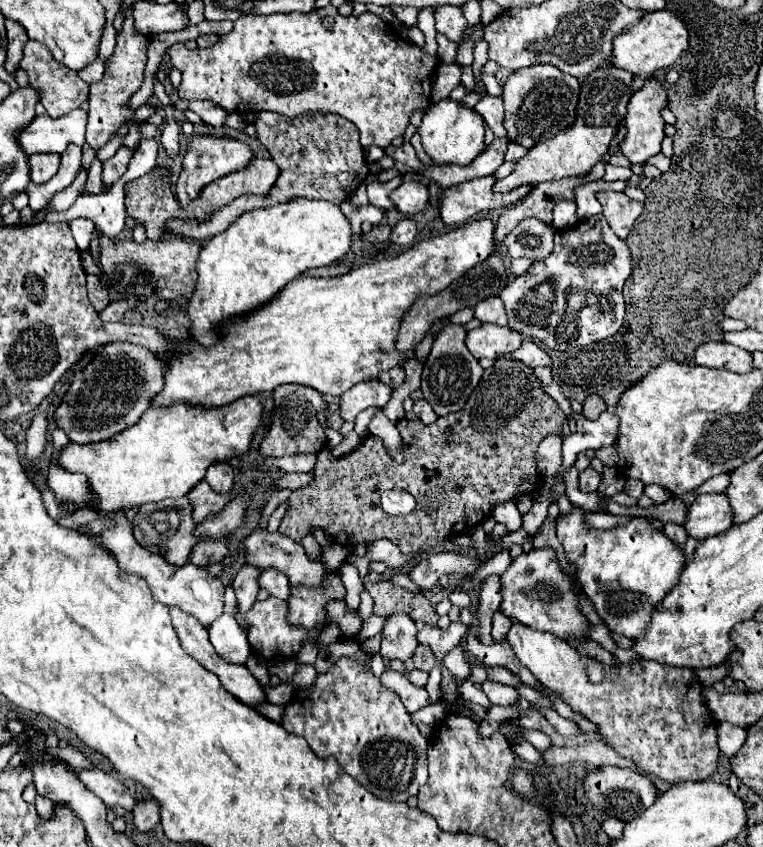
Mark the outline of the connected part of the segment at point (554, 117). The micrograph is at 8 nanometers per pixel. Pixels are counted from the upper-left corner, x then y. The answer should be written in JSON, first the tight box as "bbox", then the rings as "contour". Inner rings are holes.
{"bbox":[504,64,580,148],"contour":[[[538,64],[532,68],[524,68],[514,72],[504,84],[504,128],[508,140],[532,148],[538,142],[558,136],[566,128],[570,128],[576,120],[576,104],[578,104],[580,84],[574,76],[568,76],[548,64]]]}

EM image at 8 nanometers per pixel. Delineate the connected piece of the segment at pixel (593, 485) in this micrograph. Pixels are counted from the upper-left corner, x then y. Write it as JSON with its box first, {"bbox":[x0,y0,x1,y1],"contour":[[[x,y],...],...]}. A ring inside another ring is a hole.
{"bbox":[578,468,600,492],"contour":[[[586,468],[580,476],[578,476],[578,488],[582,492],[596,492],[600,486],[600,476],[592,470],[592,468]]]}

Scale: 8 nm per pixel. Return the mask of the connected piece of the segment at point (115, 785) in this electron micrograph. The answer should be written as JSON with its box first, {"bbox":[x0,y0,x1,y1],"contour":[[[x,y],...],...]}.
{"bbox":[76,768,136,810],"contour":[[[90,768],[90,770],[80,770],[76,772],[80,782],[94,792],[98,798],[104,800],[104,804],[110,806],[122,806],[126,810],[132,810],[136,800],[132,798],[132,794],[126,790],[126,786],[120,780],[114,780],[112,776],[108,776],[106,772],[98,770],[98,768]]]}

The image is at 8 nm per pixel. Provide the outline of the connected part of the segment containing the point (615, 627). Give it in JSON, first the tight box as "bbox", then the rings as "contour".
{"bbox":[556,506,686,638],"contour":[[[574,506],[570,516],[558,518],[556,534],[566,558],[576,568],[574,576],[584,596],[592,602],[608,630],[628,638],[644,632],[652,608],[676,584],[686,564],[682,548],[676,548],[676,544],[644,518],[632,518],[628,524],[610,530],[594,530],[584,526],[584,510]]]}

